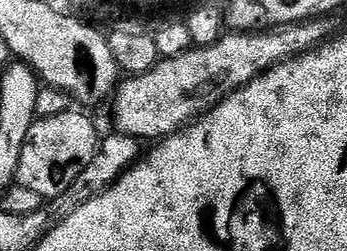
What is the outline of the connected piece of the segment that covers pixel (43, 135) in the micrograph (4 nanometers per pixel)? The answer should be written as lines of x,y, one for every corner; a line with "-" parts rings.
61,110
52,116
36,119
21,150
21,166
17,166
16,181
25,186
25,190
33,190
33,194
43,197
44,201
57,198
65,194
65,190
81,178
81,170
93,162
100,139
101,132
83,112

